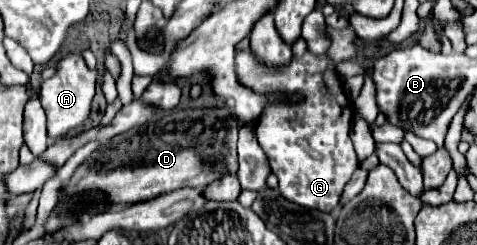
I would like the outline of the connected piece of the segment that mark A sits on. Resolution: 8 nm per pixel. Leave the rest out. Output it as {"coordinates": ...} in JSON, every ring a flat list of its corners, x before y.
{"coordinates":[[78,55,62,59,58,63,56,75,52,79,44,81,42,91,40,91,40,103,48,117,48,137,60,139,60,137,68,135,72,129,82,127,82,123,90,115,94,95,96,95,96,73,88,69,84,59]]}

